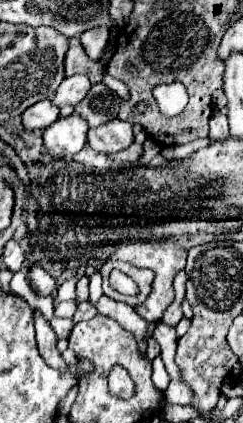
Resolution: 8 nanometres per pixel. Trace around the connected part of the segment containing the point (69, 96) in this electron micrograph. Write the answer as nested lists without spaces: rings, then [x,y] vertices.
[[[74,75],[74,77],[66,77],[62,81],[62,85],[56,89],[56,95],[52,99],[52,103],[62,109],[66,105],[76,105],[84,95],[86,91],[90,89],[90,81],[86,75]]]

